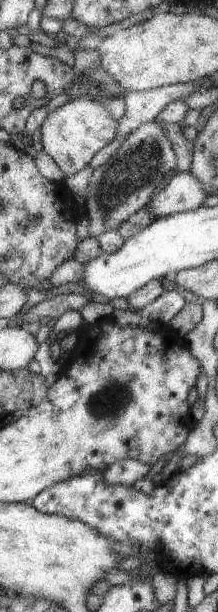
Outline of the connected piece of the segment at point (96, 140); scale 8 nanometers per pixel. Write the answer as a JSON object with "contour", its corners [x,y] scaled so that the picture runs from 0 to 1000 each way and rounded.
{"contour":[[[372,154],[211,186],[179,209],[197,245],[252,263],[298,292],[390,273],[436,248],[518,229],[537,198],[509,191],[482,172],[417,163],[399,154]]]}

